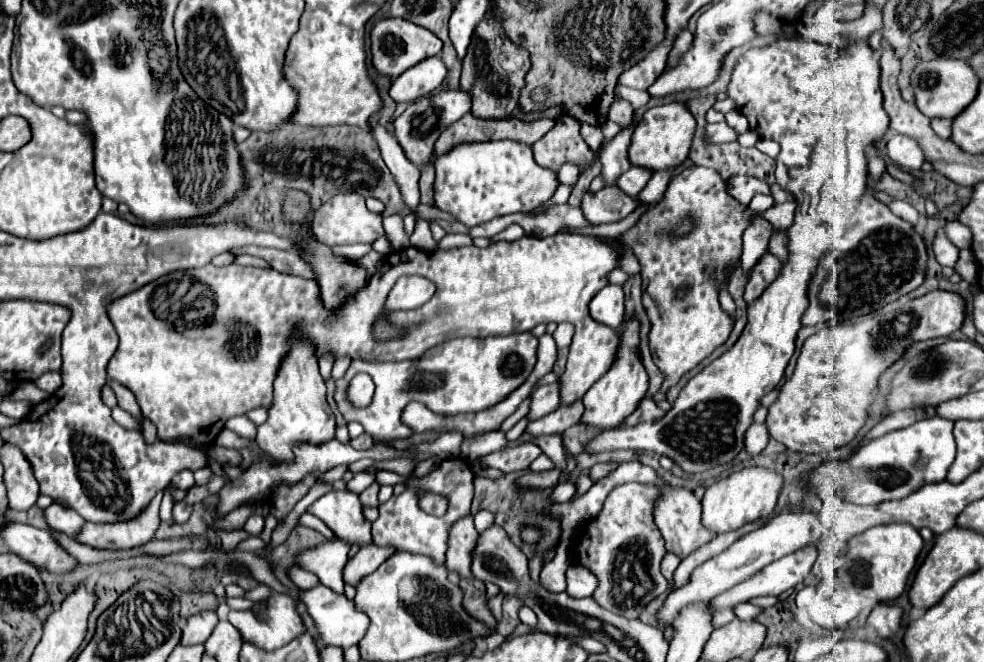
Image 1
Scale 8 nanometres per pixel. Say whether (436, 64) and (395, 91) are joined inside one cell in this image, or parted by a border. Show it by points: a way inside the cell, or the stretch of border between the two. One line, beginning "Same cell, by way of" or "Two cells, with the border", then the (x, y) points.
Same cell, by way of (404, 82)

